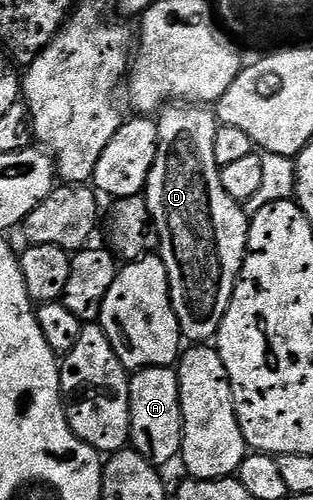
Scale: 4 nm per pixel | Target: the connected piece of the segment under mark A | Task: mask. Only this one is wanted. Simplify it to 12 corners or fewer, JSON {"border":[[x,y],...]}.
{"border":[[174,367],[130,375],[130,443],[155,465],[182,453]]}

